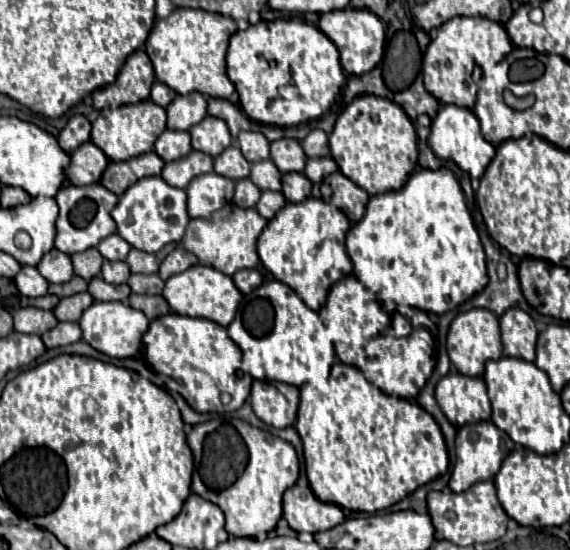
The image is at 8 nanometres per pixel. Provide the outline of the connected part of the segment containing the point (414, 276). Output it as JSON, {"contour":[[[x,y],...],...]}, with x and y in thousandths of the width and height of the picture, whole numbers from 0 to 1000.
{"contour":[[[735,307],[696,347],[647,358],[644,384],[609,424],[621,500],[651,529],[749,569],[798,562],[854,518],[851,460],[816,373],[812,344],[788,307]]]}

